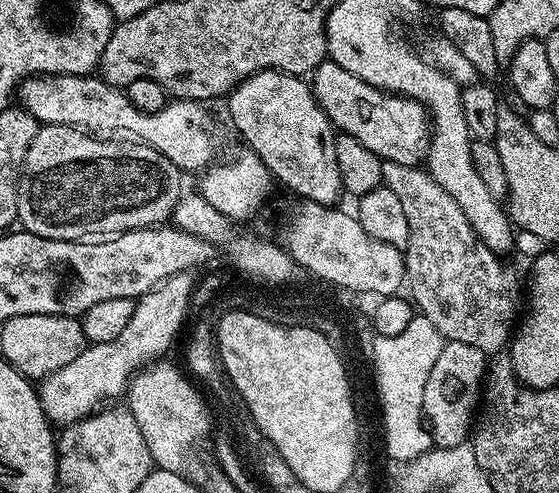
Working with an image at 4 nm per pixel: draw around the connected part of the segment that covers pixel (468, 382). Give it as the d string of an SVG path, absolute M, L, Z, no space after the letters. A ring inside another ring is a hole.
M444 341L441 354L434 361L425 383L423 404L423 417L433 431L436 447L462 446L468 441L469 431L481 402L488 361L488 355L481 348L473 348L473 344Z

